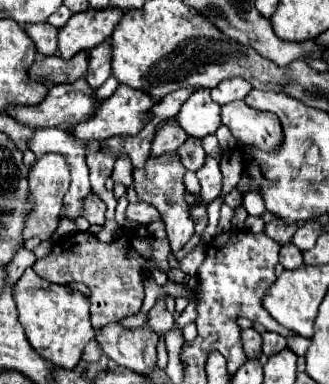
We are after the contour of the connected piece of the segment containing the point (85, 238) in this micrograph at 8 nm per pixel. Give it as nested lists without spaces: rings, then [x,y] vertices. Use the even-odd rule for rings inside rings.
[[[75,233],[59,243],[53,245],[53,251],[37,259],[33,265],[33,271],[47,279],[49,283],[57,285],[69,285],[71,281],[85,283],[89,287],[89,313],[91,323],[95,331],[105,327],[107,323],[121,321],[129,315],[137,315],[143,305],[143,271],[149,271],[151,267],[159,267],[161,271],[169,269],[167,255],[171,247],[167,239],[155,239],[155,237],[133,237],[123,235],[117,241],[101,243],[91,233]]]

